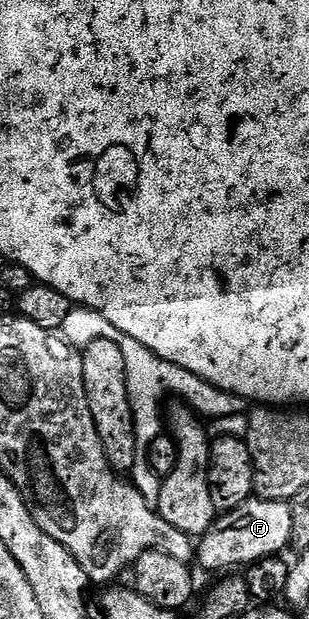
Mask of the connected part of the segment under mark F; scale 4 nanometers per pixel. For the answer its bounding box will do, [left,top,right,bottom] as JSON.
[195,497,291,572]

